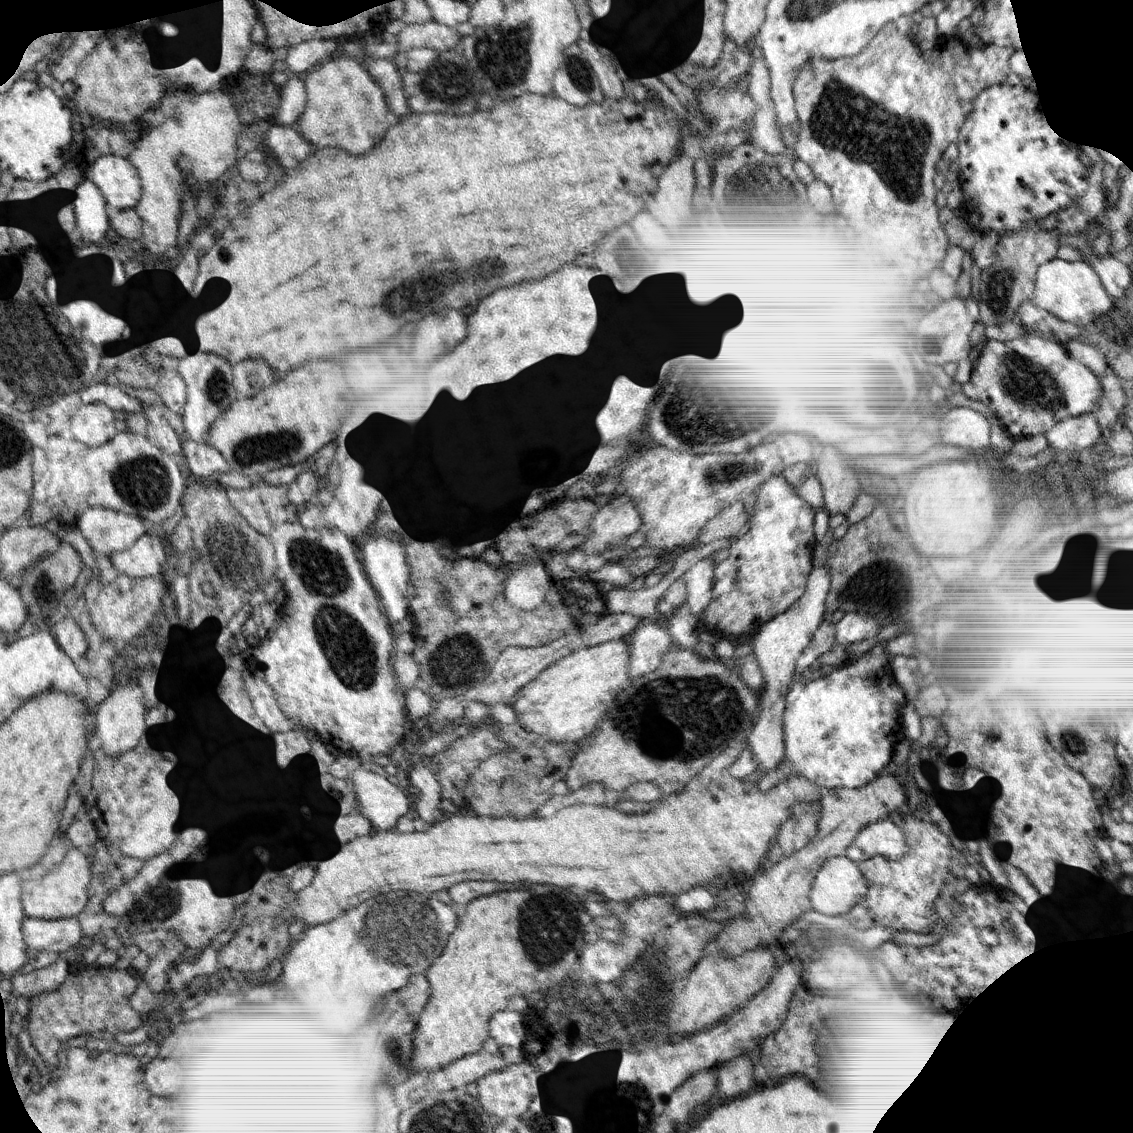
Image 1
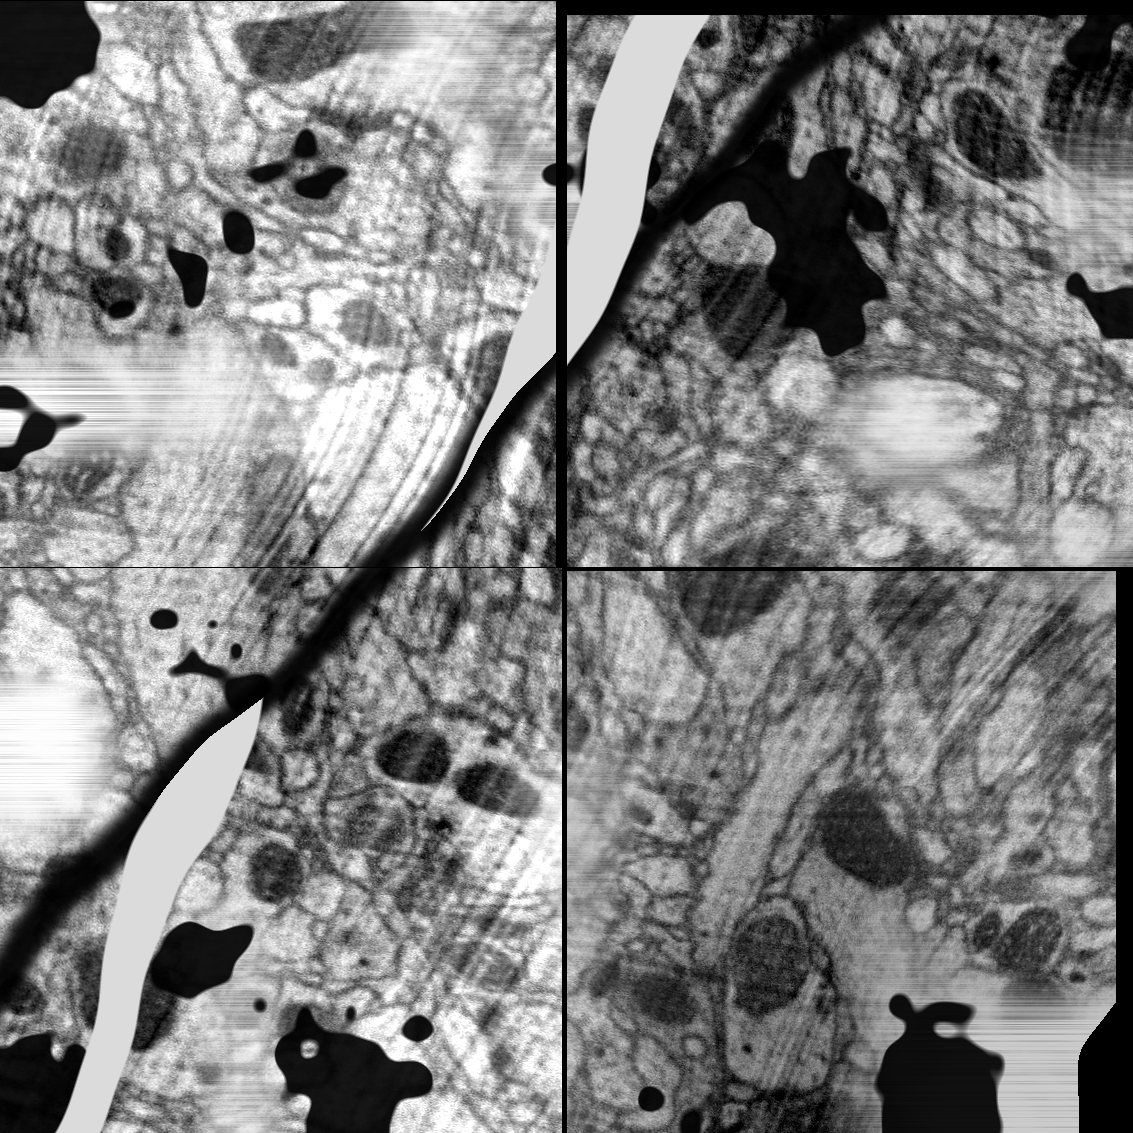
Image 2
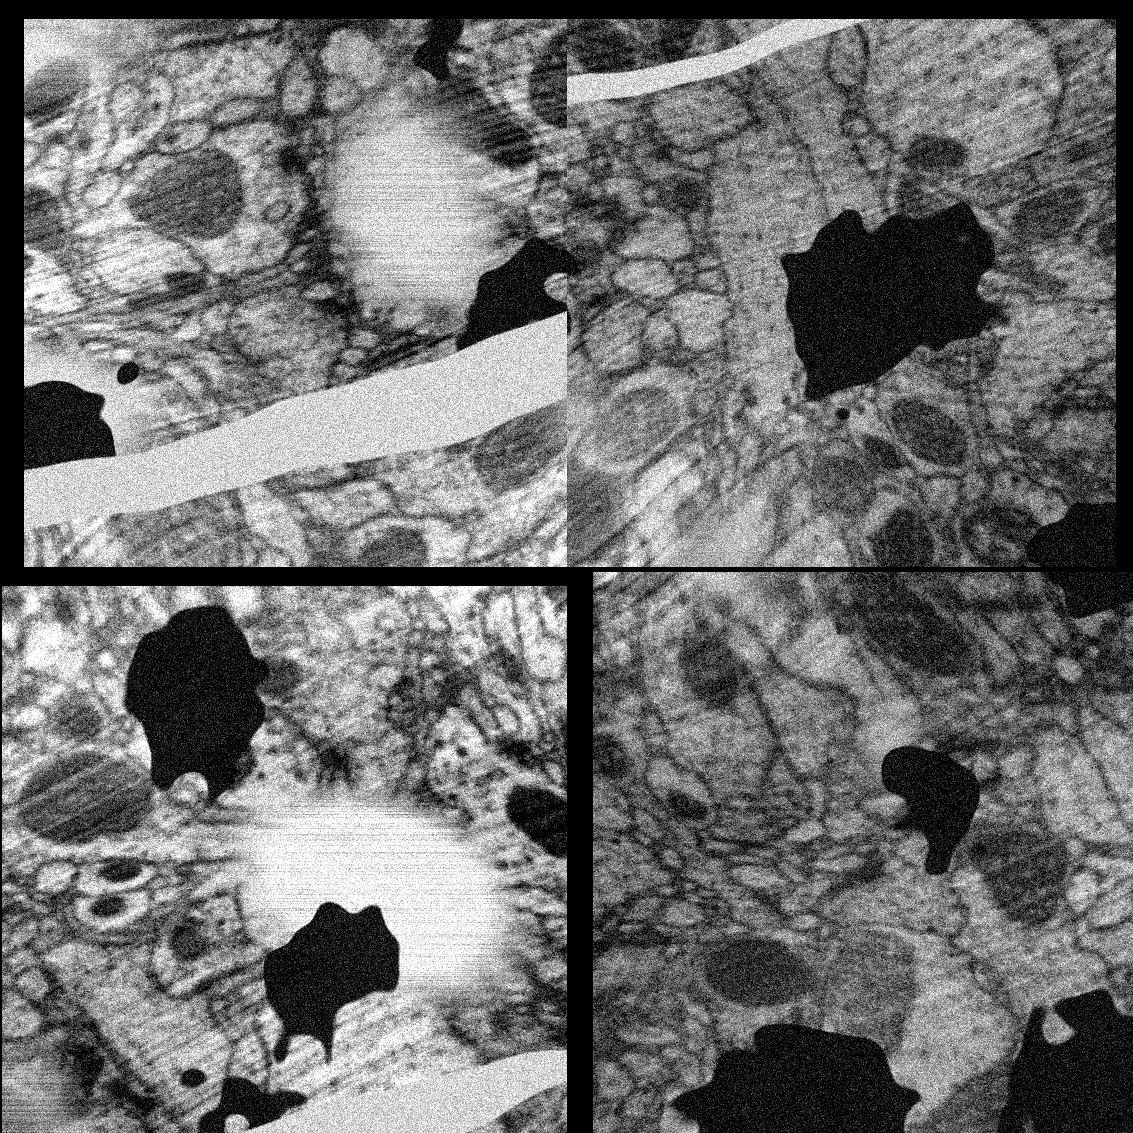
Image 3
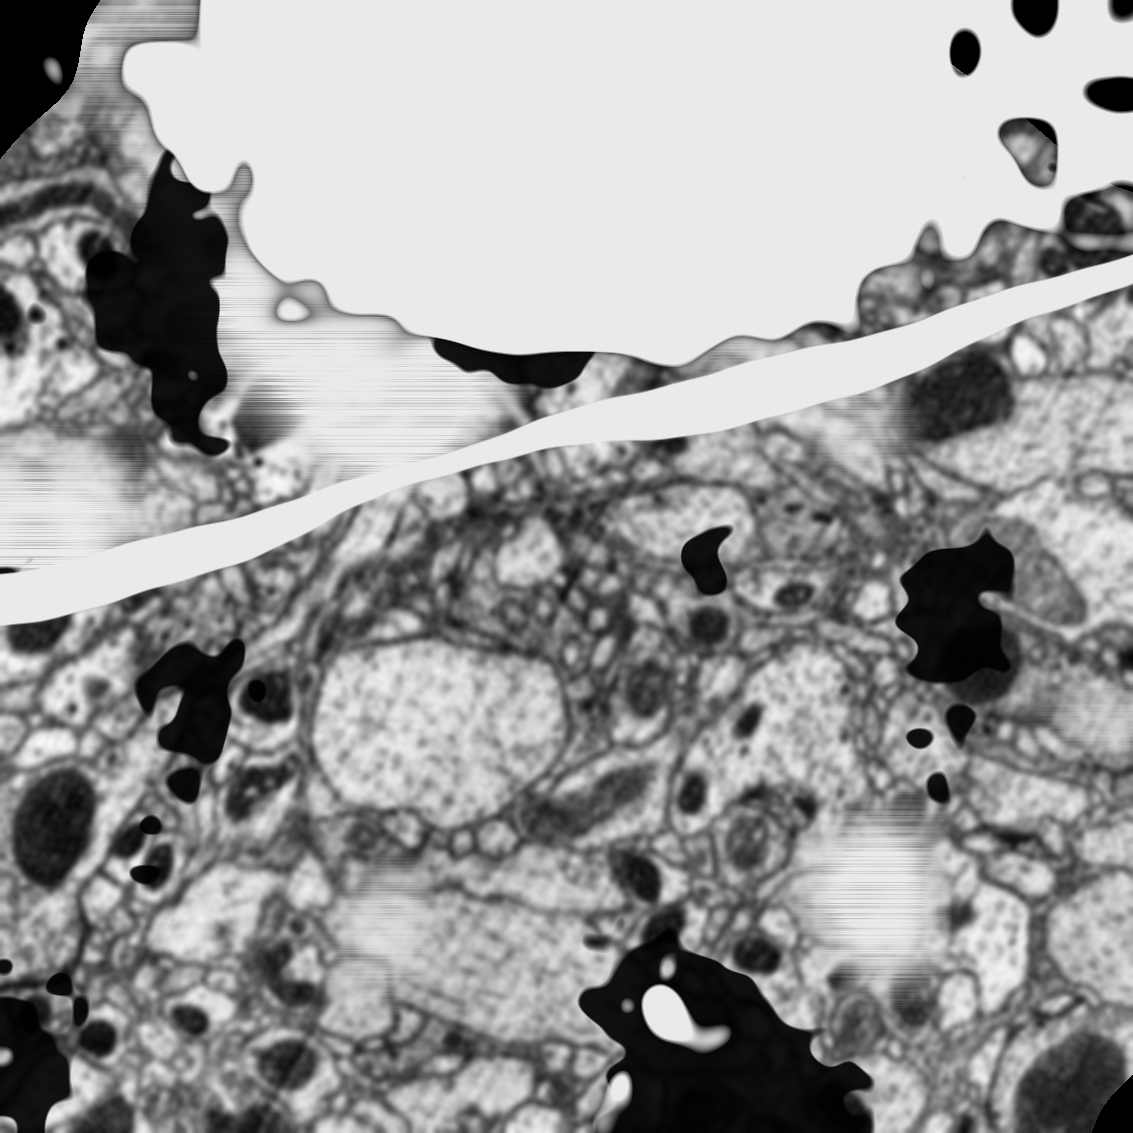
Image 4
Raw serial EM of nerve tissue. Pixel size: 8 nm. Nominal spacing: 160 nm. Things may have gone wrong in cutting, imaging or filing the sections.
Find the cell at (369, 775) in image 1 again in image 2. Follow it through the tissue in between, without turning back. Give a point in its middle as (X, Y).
(662, 876)

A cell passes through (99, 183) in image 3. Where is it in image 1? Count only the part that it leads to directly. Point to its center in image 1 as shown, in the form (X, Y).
(959, 426)

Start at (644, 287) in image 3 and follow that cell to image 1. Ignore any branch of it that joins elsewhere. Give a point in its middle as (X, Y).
(115, 177)

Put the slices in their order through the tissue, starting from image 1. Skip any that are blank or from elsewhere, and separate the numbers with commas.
1, 2, 4, 3

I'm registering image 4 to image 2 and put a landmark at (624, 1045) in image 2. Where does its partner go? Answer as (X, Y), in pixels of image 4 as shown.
(1011, 719)

